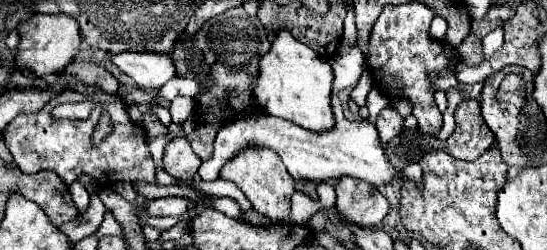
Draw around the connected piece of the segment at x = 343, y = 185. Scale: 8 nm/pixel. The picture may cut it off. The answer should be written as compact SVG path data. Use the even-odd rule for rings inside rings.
M341 176L335 184L337 192L337 216L345 222L359 226L377 226L389 214L389 200L371 184L353 178Z

